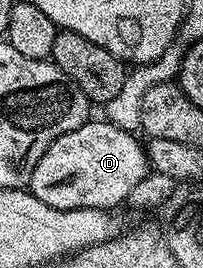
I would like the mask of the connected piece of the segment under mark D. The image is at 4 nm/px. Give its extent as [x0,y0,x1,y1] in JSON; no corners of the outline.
[28,119,148,209]

